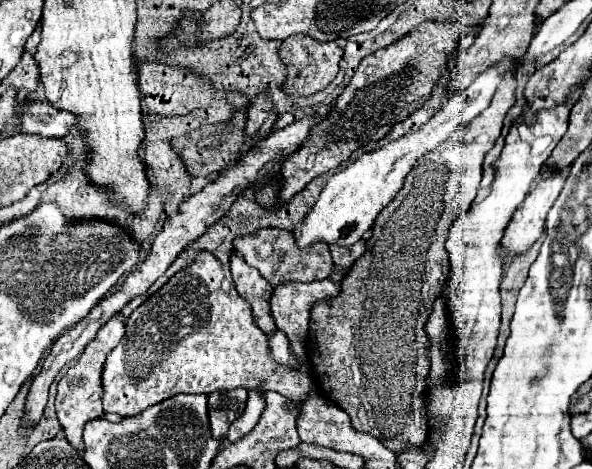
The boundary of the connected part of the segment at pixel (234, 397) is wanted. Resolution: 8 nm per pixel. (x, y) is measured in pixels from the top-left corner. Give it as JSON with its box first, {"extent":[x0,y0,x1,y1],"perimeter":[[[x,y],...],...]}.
{"extent":[208,388,248,442],"perimeter":[[[234,388],[234,390],[218,390],[208,396],[208,416],[210,416],[210,430],[212,438],[218,442],[226,440],[226,432],[230,424],[242,416],[248,400],[246,388]]]}

